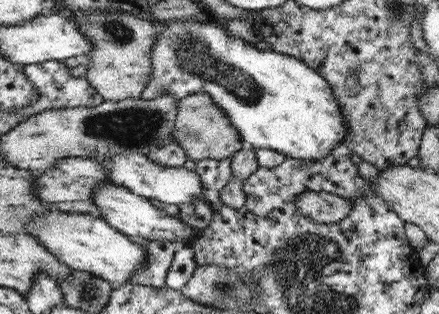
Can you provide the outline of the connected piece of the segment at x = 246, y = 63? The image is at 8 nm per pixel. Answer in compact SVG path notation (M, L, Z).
M210 15L203 19L186 19L157 23L158 39L150 51L152 56L152 76L142 100L154 100L161 97L184 99L192 94L205 93L222 108L222 112L230 118L230 124L241 134L247 147L274 149L284 153L286 158L322 159L336 145L344 143L348 135L348 126L342 114L342 106L333 96L328 82L305 61L298 60L286 53L278 54L272 50L258 50L255 45L242 38L234 38L228 34L226 24Z

